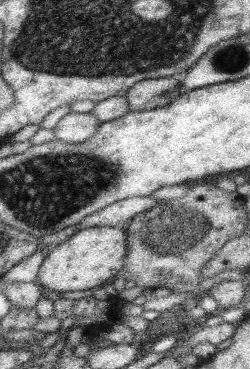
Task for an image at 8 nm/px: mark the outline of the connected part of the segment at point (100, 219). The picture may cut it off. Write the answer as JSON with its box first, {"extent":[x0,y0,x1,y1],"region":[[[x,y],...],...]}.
{"extent":[74,196,159,234],"region":[[[150,196],[130,197],[124,200],[119,200],[84,218],[82,223],[76,225],[74,234],[84,228],[92,226],[110,226],[123,228],[126,224],[132,221],[132,218],[142,211],[154,208],[159,202]]]}

